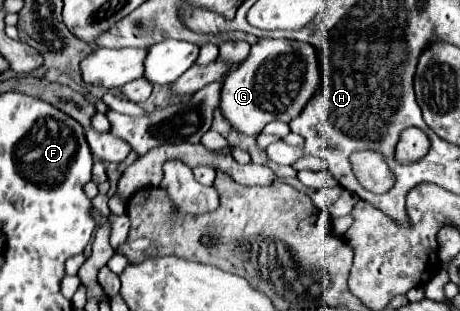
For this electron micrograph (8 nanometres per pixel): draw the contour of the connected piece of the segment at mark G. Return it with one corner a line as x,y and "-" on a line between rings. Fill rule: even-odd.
259,39
247,59
225,75
219,109
227,121
245,135
257,135
269,121
289,123
319,89
319,65
313,45
287,39

